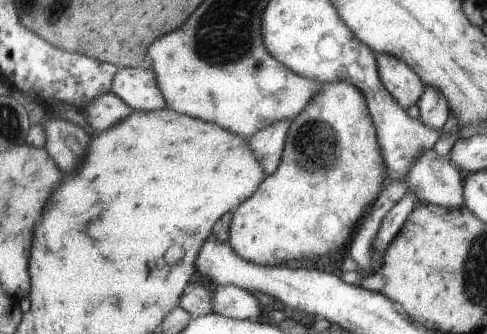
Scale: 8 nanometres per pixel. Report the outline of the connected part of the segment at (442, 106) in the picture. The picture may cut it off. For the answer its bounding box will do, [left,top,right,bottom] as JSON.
[416,85,450,129]

